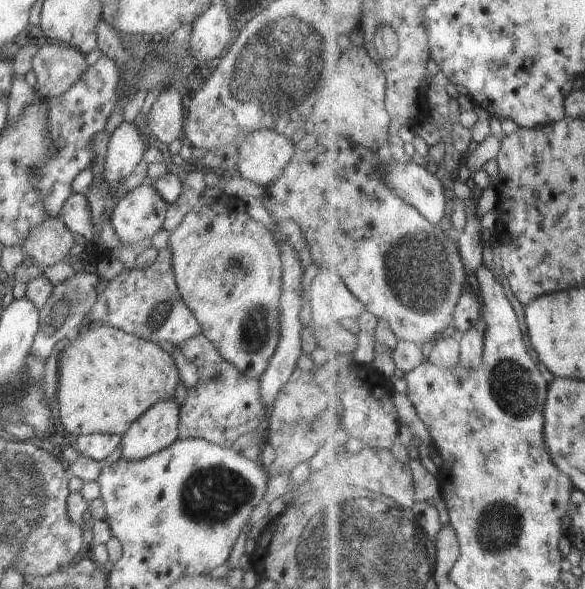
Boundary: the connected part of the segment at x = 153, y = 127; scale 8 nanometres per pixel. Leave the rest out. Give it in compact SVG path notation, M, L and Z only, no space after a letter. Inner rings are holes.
M172 86L158 95L147 112L146 127L157 141L168 146L183 138L183 104L180 88Z

